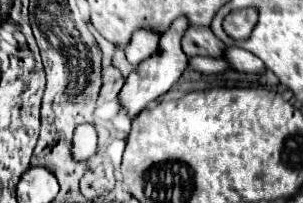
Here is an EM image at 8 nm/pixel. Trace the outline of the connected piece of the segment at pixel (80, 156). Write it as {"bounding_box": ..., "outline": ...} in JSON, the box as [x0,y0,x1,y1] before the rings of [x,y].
{"bounding_box":[72,124,98,162],"outline":[[[80,124],[74,130],[72,138],[72,158],[76,162],[84,162],[96,154],[98,146],[98,134],[92,124]]]}

